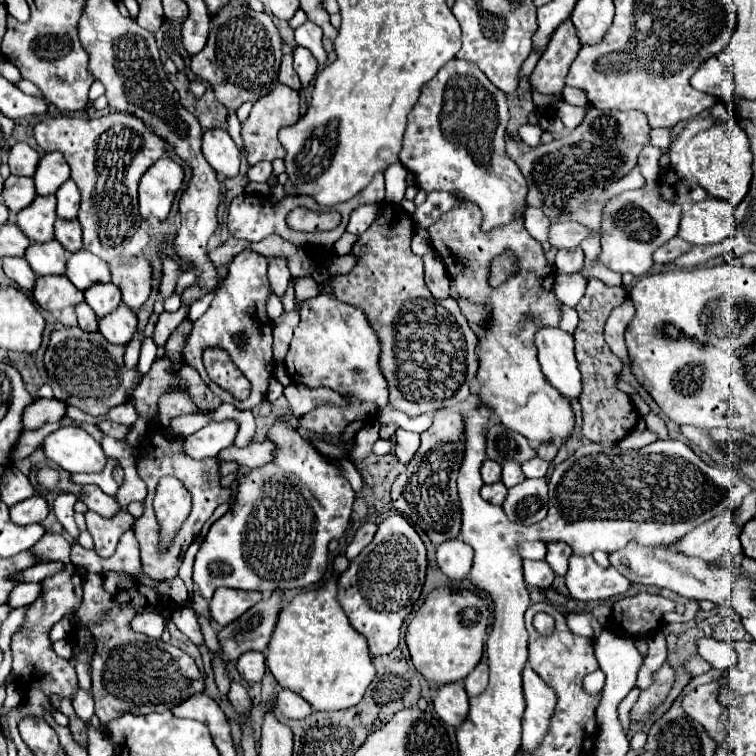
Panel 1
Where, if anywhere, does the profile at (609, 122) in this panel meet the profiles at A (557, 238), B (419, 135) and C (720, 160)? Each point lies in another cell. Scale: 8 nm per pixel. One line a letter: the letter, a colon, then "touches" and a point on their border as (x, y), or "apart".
A: touches (560, 221)
B: touches (519, 169)
C: apart

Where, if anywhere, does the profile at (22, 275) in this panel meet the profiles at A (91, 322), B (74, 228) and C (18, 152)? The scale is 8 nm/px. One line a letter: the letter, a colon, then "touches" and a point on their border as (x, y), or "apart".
A: apart
B: apart
C: apart

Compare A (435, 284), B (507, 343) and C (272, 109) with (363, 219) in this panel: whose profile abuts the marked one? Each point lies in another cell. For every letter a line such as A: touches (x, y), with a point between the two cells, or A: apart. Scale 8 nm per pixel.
A: apart
B: apart
C: apart

